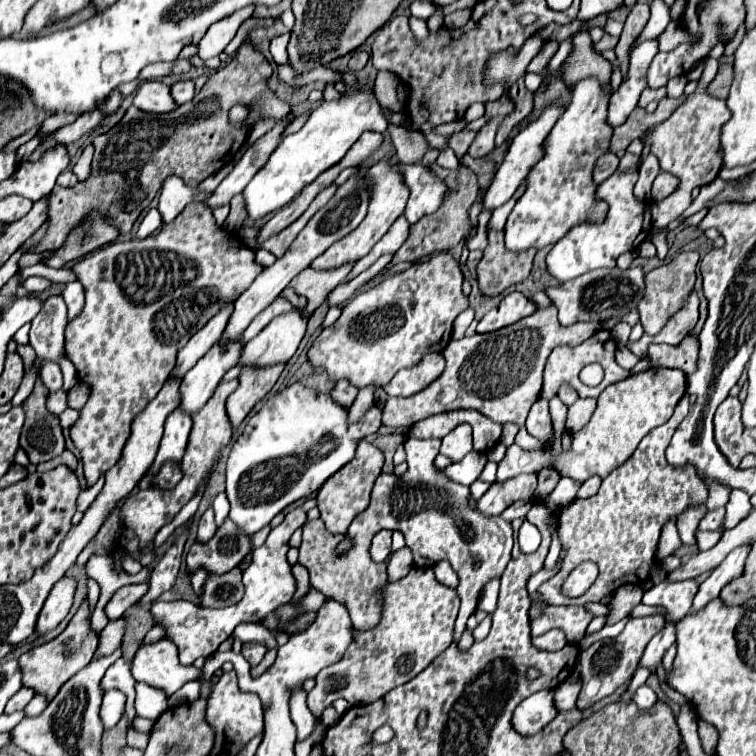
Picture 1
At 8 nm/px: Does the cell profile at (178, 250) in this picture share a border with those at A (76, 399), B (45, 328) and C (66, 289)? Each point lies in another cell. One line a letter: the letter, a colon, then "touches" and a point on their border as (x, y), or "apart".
A: touches (90, 392)
B: touches (67, 353)
C: touches (83, 299)

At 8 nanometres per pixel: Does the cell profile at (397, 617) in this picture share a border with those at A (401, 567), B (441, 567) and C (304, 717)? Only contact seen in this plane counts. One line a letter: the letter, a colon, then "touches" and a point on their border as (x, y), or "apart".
A: touches (401, 577)
B: touches (441, 581)
C: touches (310, 708)

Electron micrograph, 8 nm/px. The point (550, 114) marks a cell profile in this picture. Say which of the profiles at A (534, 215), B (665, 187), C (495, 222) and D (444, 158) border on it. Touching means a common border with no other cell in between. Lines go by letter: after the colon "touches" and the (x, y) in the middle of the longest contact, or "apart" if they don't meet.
A: touches (542, 146)
B: apart
C: touches (510, 198)
D: apart

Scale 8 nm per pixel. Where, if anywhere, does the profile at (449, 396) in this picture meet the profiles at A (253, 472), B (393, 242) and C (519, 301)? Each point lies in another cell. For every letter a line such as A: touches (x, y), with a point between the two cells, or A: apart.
A: touches (381, 414)
B: apart
C: touches (510, 324)

